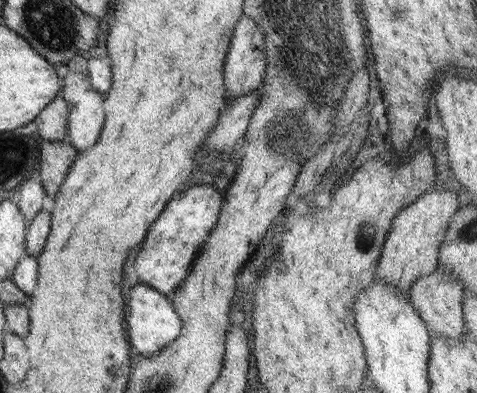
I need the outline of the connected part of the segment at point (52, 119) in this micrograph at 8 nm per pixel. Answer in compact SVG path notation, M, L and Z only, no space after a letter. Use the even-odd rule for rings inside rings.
M56 94L56 98L33 121L44 140L62 142L67 133L70 104Z

